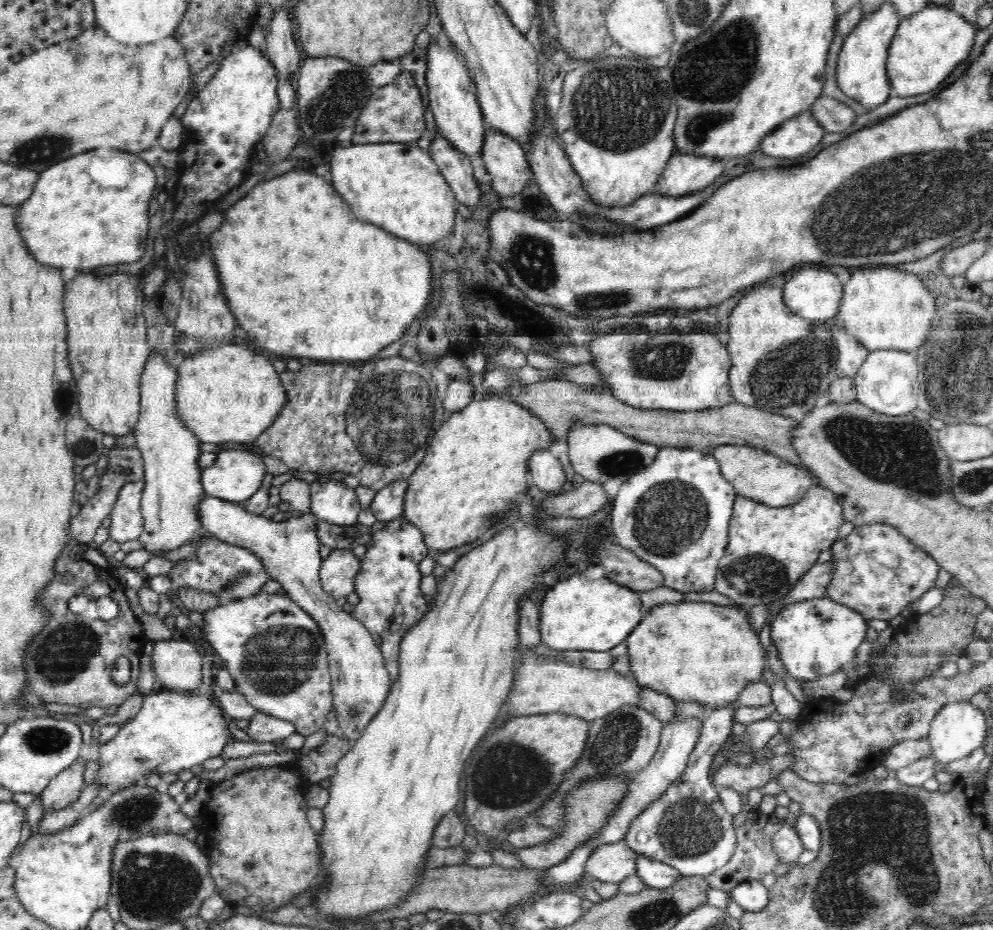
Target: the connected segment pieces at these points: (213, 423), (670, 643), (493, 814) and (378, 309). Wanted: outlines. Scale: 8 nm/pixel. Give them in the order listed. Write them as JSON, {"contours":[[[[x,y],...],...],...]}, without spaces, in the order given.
{"contours":[[[[233,341],[219,347],[205,348],[194,354],[182,356],[178,368],[179,378],[175,386],[176,405],[179,406],[179,420],[190,428],[199,441],[222,444],[224,442],[251,443],[267,430],[276,416],[287,406],[287,392],[280,382],[279,373],[270,360],[256,356],[242,346],[234,346]]],[[[679,602],[656,606],[634,629],[626,640],[631,670],[640,687],[666,694],[674,700],[693,700],[708,710],[737,702],[741,691],[751,683],[762,680],[768,661],[759,634],[753,632],[749,609],[720,606],[711,602]]],[[[552,712],[512,718],[502,728],[492,728],[464,765],[464,812],[473,833],[496,838],[506,822],[534,814],[559,792],[562,776],[584,754],[590,725],[579,716]]],[[[294,170],[284,176],[278,176],[270,182],[258,184],[246,198],[236,202],[228,212],[222,228],[212,234],[212,254],[213,263],[218,266],[218,277],[224,296],[230,304],[230,311],[238,326],[244,328],[248,338],[254,346],[270,350],[276,356],[290,356],[290,358],[304,358],[304,356],[315,361],[336,362],[342,361],[366,361],[372,359],[382,348],[390,346],[392,342],[400,340],[408,326],[423,315],[427,310],[428,300],[432,294],[432,264],[428,259],[425,248],[420,247],[409,240],[388,234],[382,228],[376,228],[374,224],[366,224],[354,218],[354,224],[350,224],[350,208],[340,197],[340,194],[328,184],[324,178],[304,172],[304,170]]]]}

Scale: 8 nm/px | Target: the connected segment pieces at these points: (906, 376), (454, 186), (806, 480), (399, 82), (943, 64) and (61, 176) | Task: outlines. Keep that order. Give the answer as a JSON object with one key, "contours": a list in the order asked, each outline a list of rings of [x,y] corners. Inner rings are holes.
{"contours":[[[[898,349],[869,352],[855,376],[856,398],[860,404],[875,412],[900,416],[912,413],[918,407],[917,353]]],[[[440,131],[431,141],[432,144],[427,151],[436,162],[440,174],[447,180],[457,203],[472,208],[480,204],[483,194],[480,193],[479,183],[474,177],[469,158],[454,148]]],[[[725,444],[717,446],[712,454],[718,459],[723,477],[738,495],[780,508],[796,504],[809,488],[816,486],[810,471],[796,464],[788,464],[779,456],[748,445]]],[[[402,72],[398,78],[383,87],[372,89],[372,96],[362,109],[362,114],[356,122],[356,131],[352,142],[354,144],[370,144],[391,141],[392,143],[409,143],[418,141],[421,134],[426,130],[424,123],[425,107],[420,89],[411,72]]],[[[928,4],[920,12],[901,19],[887,56],[887,75],[892,93],[898,96],[916,96],[934,90],[950,73],[968,58],[976,27],[960,13],[948,6]]],[[[84,152],[40,174],[34,194],[20,208],[18,228],[38,262],[68,268],[68,274],[139,262],[149,234],[148,209],[155,186],[156,174],[139,154]]]]}

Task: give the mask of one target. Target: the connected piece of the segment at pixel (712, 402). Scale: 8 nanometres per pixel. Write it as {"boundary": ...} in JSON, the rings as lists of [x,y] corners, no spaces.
{"boundary":[[[618,326],[603,337],[594,339],[588,345],[592,353],[592,366],[600,371],[601,387],[608,388],[612,395],[632,407],[656,411],[700,411],[719,408],[734,402],[729,384],[731,356],[726,342],[704,329],[692,334],[656,334],[648,336],[644,330],[636,332],[630,326]]]}

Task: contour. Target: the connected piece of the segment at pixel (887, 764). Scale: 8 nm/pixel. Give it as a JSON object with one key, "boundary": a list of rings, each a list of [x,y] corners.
{"boundary":[[[926,736],[921,737],[920,740],[905,740],[895,745],[882,764],[892,775],[920,758],[932,758],[932,746]]]}

